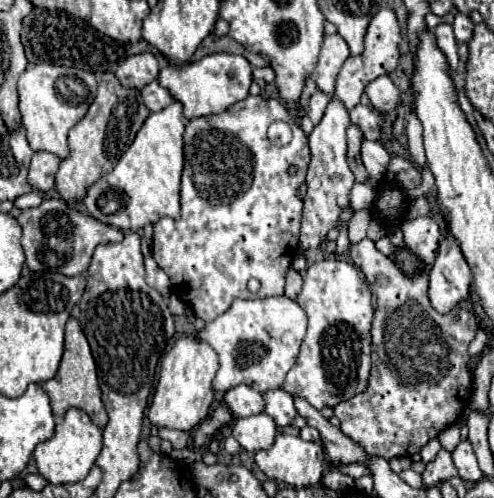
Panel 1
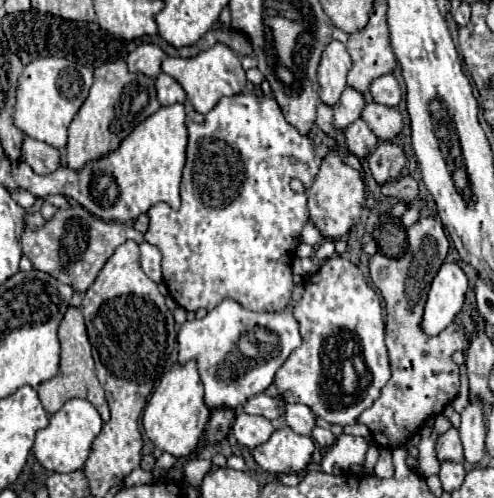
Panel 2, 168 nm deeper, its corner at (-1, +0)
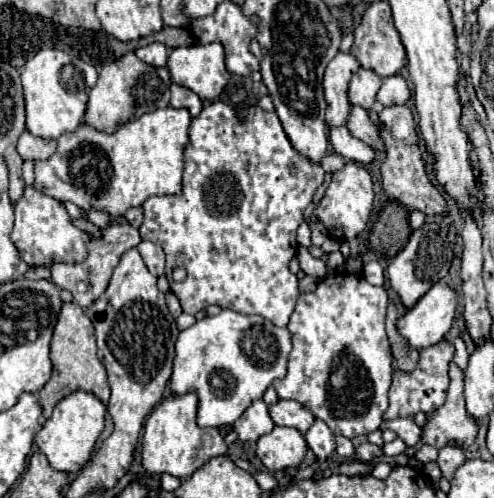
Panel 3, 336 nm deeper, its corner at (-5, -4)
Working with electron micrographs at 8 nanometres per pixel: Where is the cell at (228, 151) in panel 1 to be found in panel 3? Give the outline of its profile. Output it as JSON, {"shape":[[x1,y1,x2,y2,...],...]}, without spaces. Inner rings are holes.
{"shape":[[206,103,188,129,182,195,150,197,142,205,144,221,140,225,140,235,142,239,162,245,166,253,166,277,184,313,196,315,208,305,220,305,244,315,262,315,274,325,286,327,300,295,298,279,288,269,288,263,298,249,296,229,304,221,304,209,312,203,322,181,324,169,320,165,306,163,306,159,290,147,276,113,268,113,258,105,252,105,250,115,246,115,244,121,238,121,236,111,228,103],[174,267,184,267,188,271,186,281,172,281]]}

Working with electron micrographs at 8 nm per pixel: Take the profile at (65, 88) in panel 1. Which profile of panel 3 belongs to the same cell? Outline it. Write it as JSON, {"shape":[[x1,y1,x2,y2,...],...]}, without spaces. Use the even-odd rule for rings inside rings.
{"shape":[[40,49,20,69,26,99,26,129,44,139,58,139,66,131,74,131,84,119,88,93,96,85,98,71,94,65,58,49]]}

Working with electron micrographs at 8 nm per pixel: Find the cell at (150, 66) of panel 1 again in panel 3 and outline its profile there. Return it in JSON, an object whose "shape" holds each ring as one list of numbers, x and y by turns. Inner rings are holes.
{"shape":[[150,43,146,47,140,47,134,51,144,63,150,63,154,67,164,67,166,59,168,59,168,51,162,43]]}

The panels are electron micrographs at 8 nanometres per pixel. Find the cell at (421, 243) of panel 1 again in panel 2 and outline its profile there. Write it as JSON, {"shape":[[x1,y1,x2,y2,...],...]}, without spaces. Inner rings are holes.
{"shape":[[422,217,406,229,406,235,408,251,400,259,390,259,382,253,374,253,368,259,372,283,380,289,386,301,386,349,392,377,382,387,380,397,360,413,358,423,370,429,372,443,390,451,408,443,412,435,456,399,460,389,460,369,452,361,452,355,468,347,466,335,458,323,448,325,438,335,426,335,422,329,430,277,438,273,448,255,448,239,442,223,436,217]]}

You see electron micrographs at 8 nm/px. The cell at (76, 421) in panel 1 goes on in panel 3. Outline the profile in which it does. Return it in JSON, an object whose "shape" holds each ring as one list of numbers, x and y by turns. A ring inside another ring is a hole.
{"shape":[[78,389,56,403,52,417,42,425,34,441,38,449,48,457,52,469,76,475,78,471,82,471,82,467,92,455,94,443,104,429,104,417,106,417,106,405,96,395]]}

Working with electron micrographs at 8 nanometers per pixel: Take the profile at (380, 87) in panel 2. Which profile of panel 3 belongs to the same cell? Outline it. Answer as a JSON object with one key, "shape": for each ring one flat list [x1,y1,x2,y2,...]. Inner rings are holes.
{"shape":[[400,73,392,75,392,77,384,77,376,99,384,107,388,107,388,105,404,105,410,99,410,89,408,89,406,79]]}

